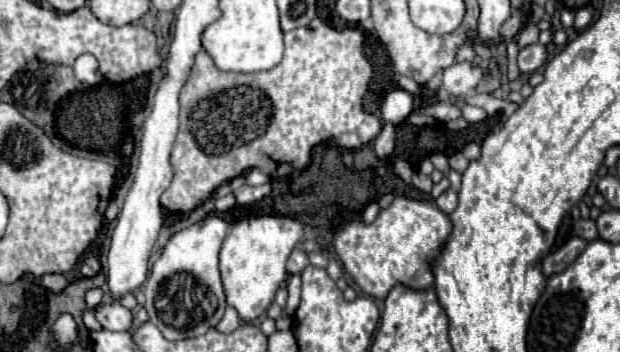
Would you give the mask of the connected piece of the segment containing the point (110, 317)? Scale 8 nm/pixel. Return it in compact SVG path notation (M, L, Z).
M111 301L111 303L99 303L95 307L95 319L109 331L129 331L133 317L129 309Z

